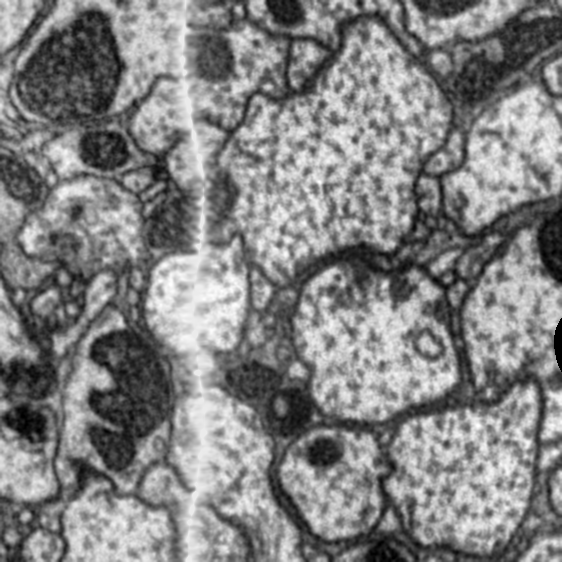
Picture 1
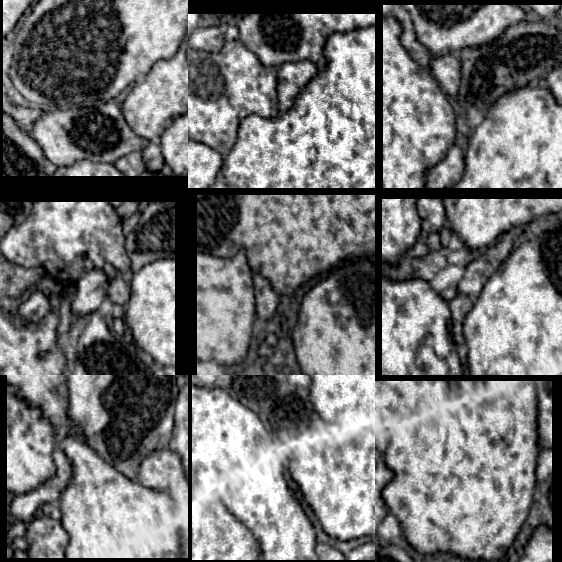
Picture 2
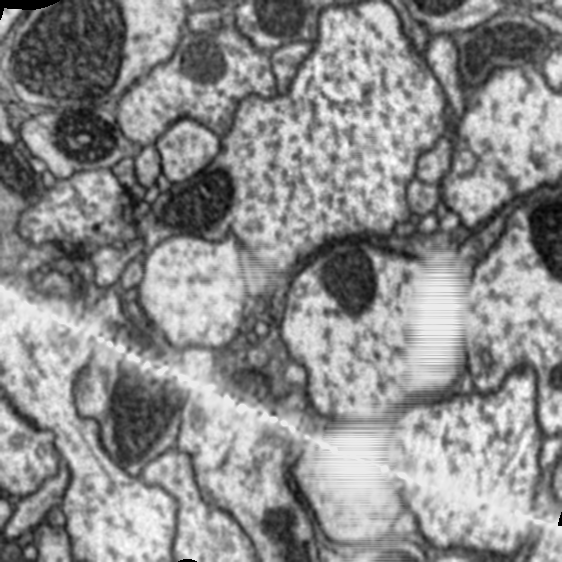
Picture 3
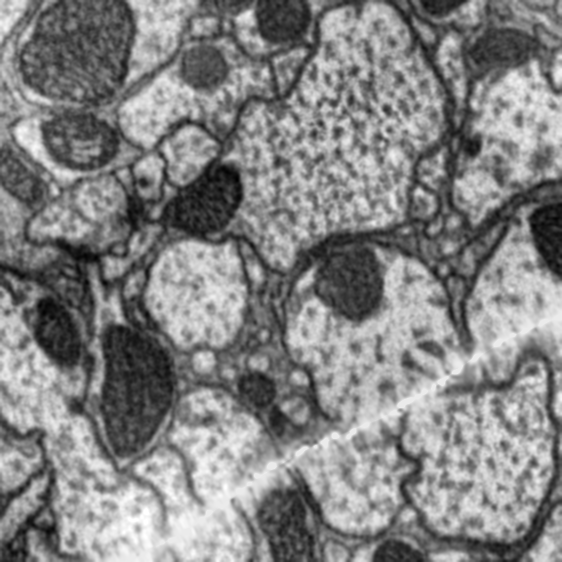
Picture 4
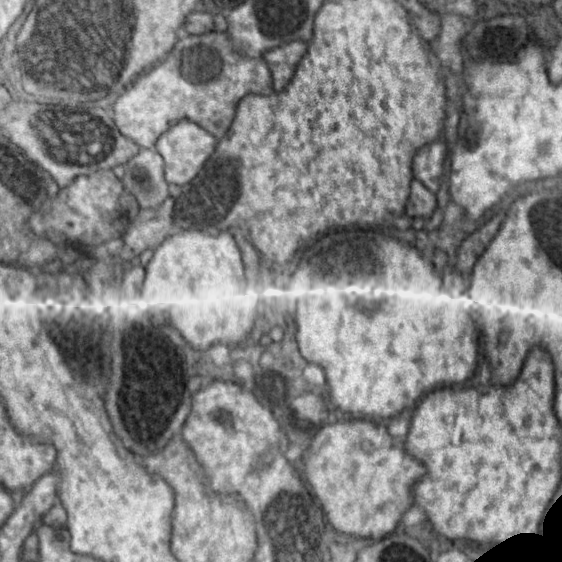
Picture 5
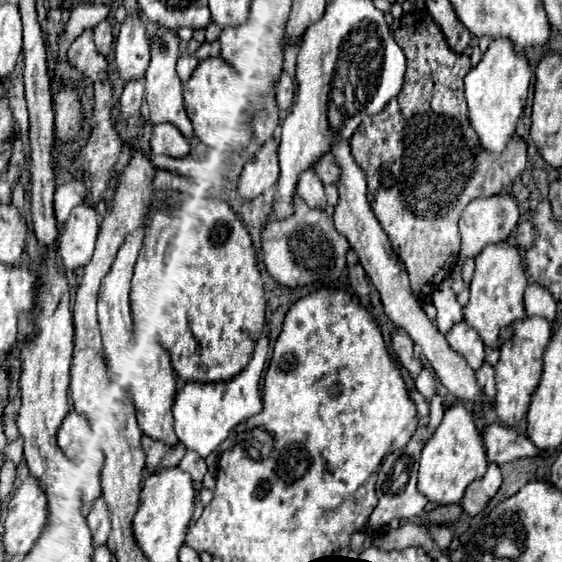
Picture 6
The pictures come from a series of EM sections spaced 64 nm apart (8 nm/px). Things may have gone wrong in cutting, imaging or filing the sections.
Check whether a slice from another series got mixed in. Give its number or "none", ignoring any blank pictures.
6

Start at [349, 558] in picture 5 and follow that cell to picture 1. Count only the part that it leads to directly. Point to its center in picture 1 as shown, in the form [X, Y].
[318, 561]

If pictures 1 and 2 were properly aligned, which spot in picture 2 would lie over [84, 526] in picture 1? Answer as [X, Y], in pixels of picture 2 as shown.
[86, 517]

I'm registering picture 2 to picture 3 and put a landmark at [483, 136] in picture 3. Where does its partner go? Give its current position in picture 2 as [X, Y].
[492, 145]

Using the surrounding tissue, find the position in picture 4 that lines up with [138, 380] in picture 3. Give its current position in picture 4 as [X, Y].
[125, 384]

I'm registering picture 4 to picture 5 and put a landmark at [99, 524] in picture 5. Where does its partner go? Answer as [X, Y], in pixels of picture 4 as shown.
[86, 527]

